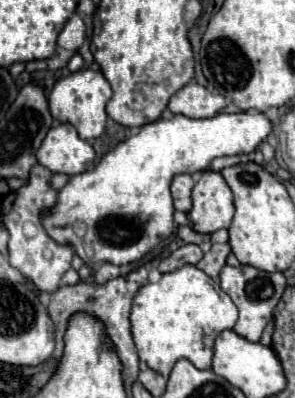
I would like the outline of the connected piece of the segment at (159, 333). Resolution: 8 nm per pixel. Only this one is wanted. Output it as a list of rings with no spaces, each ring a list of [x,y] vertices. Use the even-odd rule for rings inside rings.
[[[194,265],[182,267],[172,273],[164,273],[158,283],[146,283],[144,287],[140,287],[140,291],[134,297],[132,313],[130,313],[132,337],[136,343],[140,361],[164,377],[170,375],[170,371],[178,359],[188,359],[194,367],[208,369],[212,363],[214,339],[224,329],[232,329],[236,319],[238,319],[238,311],[236,311],[236,305],[232,303],[232,299],[220,289],[220,285],[214,279],[210,279],[204,271],[200,271]]]

